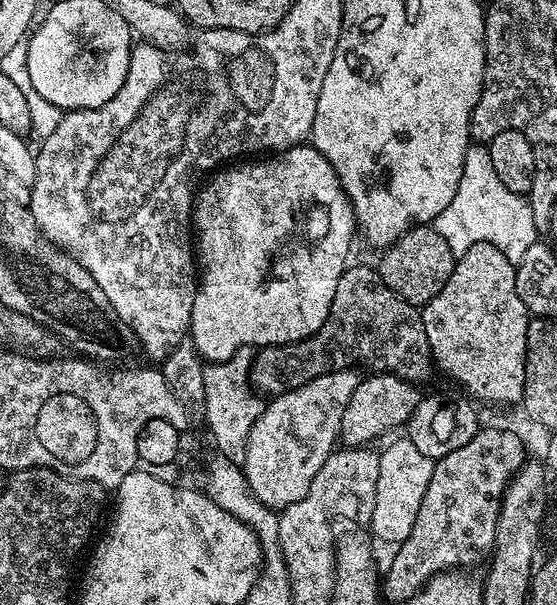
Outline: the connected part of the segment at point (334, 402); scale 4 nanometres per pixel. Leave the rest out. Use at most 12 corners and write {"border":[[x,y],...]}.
{"border":[[319,375],[273,397],[242,465],[258,502],[306,498],[359,381]]}

